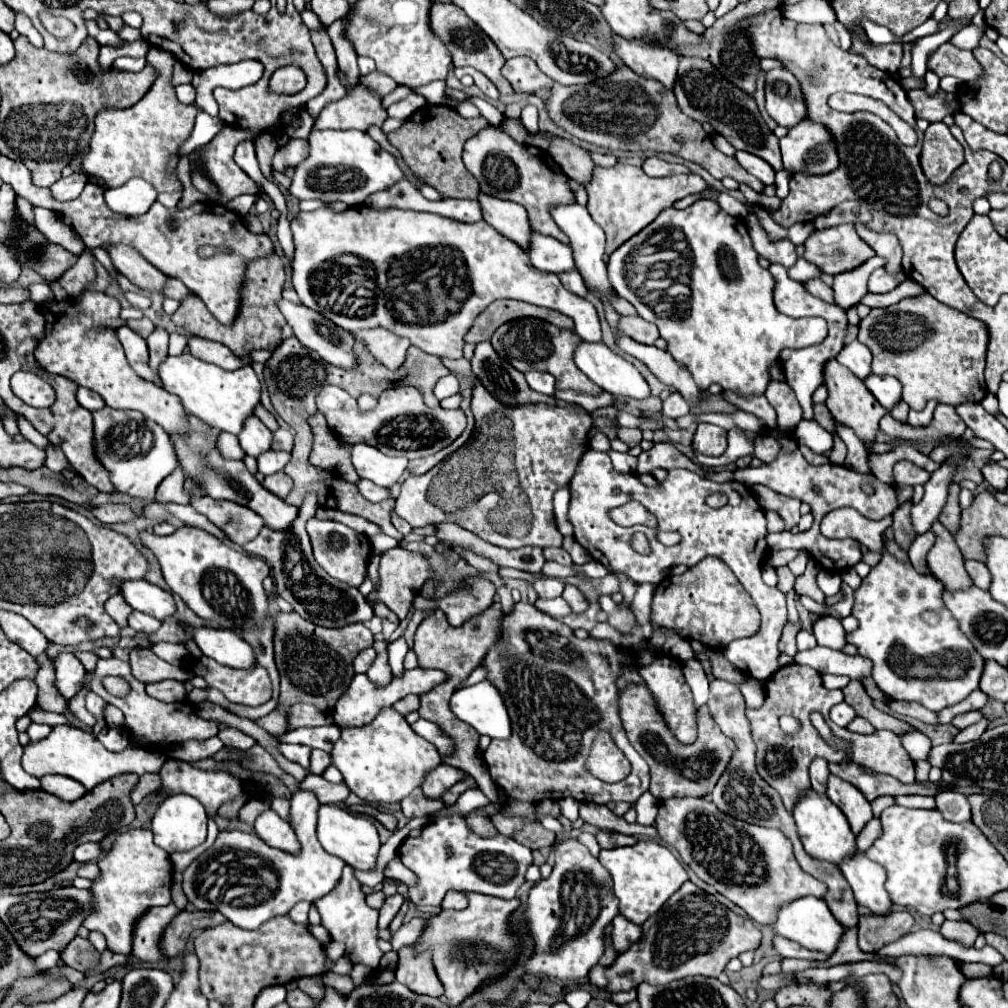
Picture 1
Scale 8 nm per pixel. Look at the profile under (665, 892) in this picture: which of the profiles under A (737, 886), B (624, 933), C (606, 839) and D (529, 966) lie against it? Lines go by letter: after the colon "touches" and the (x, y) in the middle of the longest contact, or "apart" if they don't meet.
A: touches (674, 851)
B: touches (628, 919)
C: touches (620, 846)
D: touches (611, 882)

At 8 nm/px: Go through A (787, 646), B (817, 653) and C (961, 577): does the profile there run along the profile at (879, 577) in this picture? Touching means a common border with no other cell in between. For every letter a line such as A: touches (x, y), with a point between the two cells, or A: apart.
A: apart
B: touches (868, 660)
C: touches (938, 580)

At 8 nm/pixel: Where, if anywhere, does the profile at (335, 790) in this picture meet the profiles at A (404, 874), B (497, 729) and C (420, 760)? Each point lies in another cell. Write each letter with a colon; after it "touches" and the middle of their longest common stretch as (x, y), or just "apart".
A: apart
B: apart
C: touches (347, 786)

